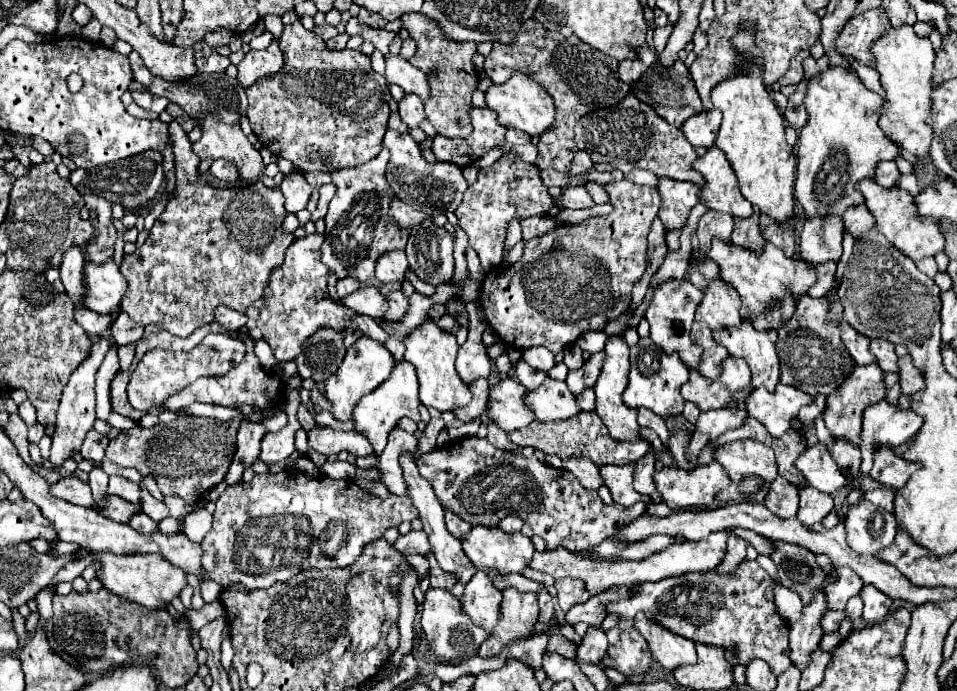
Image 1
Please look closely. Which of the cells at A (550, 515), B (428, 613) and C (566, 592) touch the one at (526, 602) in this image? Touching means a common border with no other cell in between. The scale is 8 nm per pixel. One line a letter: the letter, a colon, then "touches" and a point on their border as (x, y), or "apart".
A: apart
B: touches (481, 643)
C: apart

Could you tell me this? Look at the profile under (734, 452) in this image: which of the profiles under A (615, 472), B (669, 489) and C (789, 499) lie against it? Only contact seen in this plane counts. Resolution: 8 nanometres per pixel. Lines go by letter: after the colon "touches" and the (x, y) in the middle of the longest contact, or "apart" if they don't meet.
A: apart
B: touches (727, 475)
C: touches (769, 488)

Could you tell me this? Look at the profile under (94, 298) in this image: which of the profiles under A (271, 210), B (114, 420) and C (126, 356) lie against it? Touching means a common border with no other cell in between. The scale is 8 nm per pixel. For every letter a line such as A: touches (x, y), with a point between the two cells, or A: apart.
A: touches (126, 282)
B: apart
C: apart

